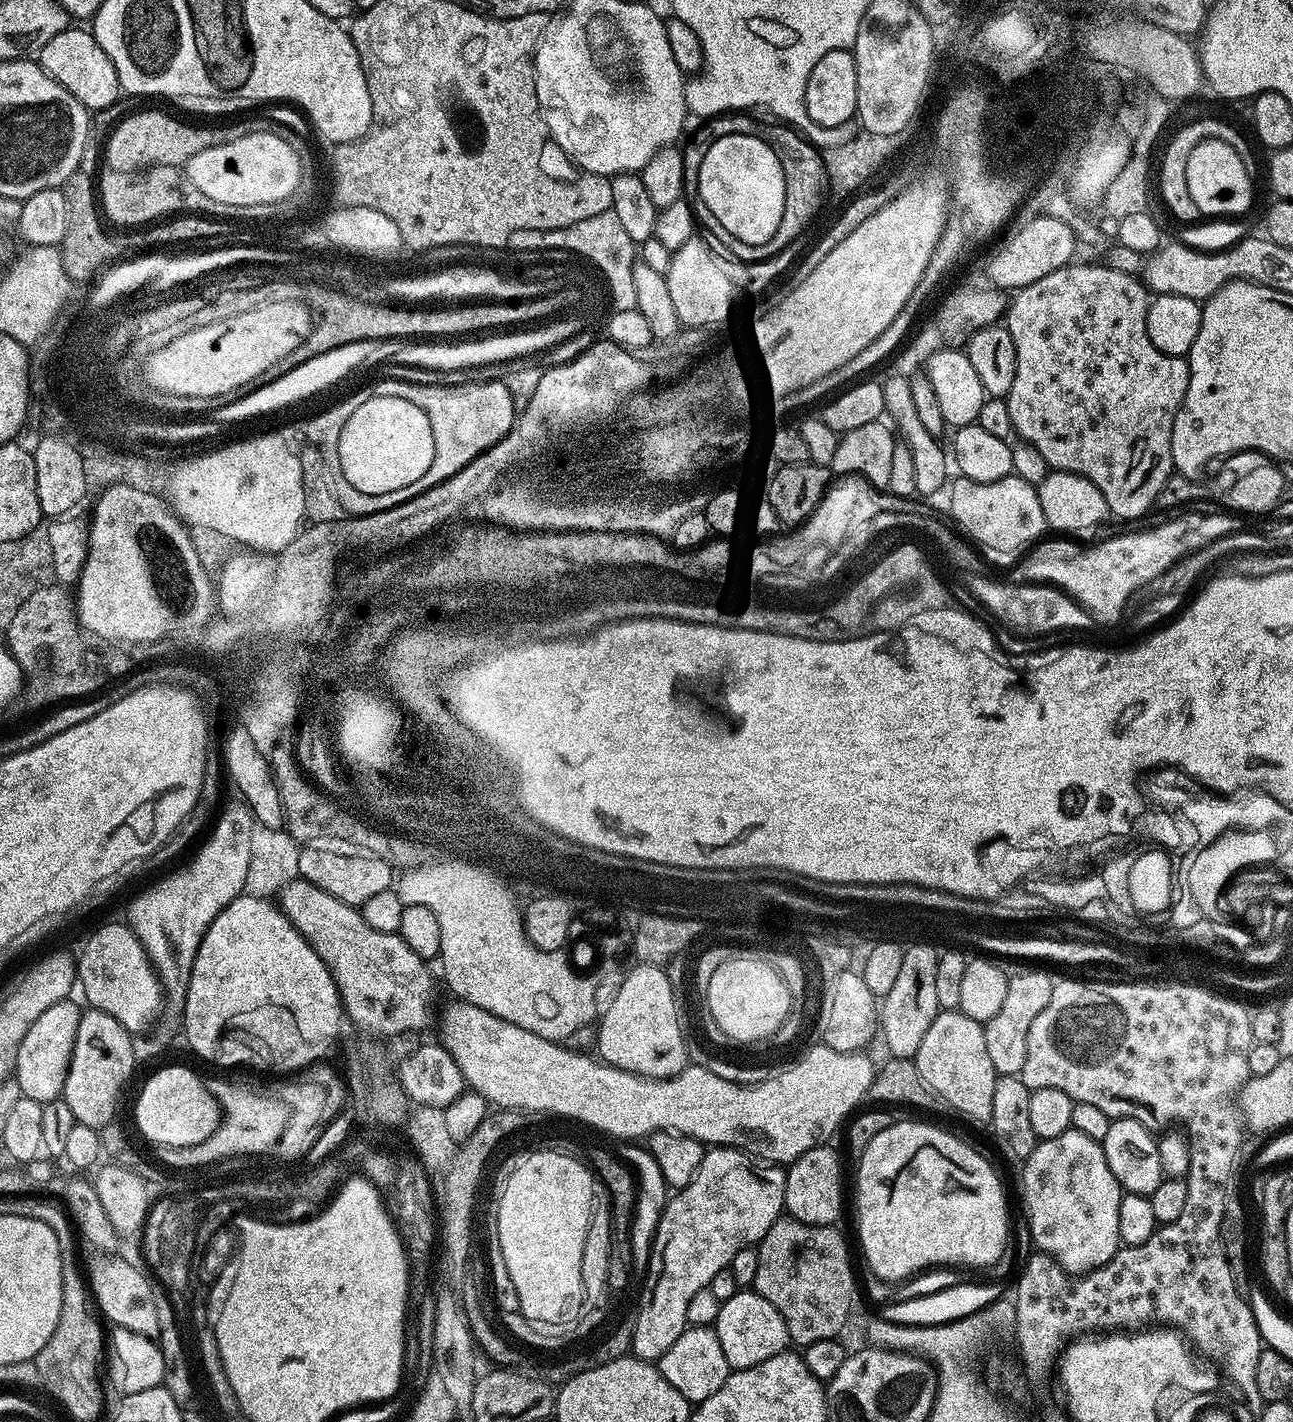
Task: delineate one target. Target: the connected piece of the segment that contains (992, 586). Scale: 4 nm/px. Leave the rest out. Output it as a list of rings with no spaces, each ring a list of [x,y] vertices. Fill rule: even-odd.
[[[988,582],[985,584],[984,588],[982,590],[979,589],[978,592],[981,605],[983,607],[986,606],[987,610],[1014,635],[1030,640],[1033,637],[1044,638],[1064,628],[1074,630],[1076,628],[1088,628],[1091,624],[1094,624],[1093,617],[1091,617],[1084,608],[1080,607],[1075,600],[1061,592],[1059,589],[1049,585],[1033,584],[1024,584],[1020,587],[1022,588],[1018,588],[1016,586],[1006,586],[996,582]]]

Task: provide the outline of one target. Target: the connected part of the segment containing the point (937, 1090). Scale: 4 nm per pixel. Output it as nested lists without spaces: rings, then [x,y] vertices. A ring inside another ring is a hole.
[[[942,1010],[934,1018],[932,1029],[920,1047],[920,1055],[915,1057],[914,1065],[937,1101],[944,1103],[945,1100],[972,1124],[991,1125],[990,1109],[998,1077],[986,1050],[984,1025],[974,1018],[966,1018],[962,1011]]]

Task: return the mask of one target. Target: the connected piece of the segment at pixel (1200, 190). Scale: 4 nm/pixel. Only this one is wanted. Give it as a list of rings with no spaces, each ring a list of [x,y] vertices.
[[[1207,140],[1199,143],[1187,163],[1187,185],[1190,186],[1190,198],[1194,198],[1194,206],[1198,206],[1204,218],[1240,218],[1252,204],[1252,176],[1248,173],[1245,157],[1241,156],[1234,146],[1226,146],[1221,140]]]

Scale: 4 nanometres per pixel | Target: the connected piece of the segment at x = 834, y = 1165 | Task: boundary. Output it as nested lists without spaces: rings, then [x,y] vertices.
[[[821,1146],[802,1154],[787,1169],[784,1185],[784,1212],[810,1228],[835,1225],[844,1208],[844,1180],[840,1177],[840,1156],[832,1146]]]

